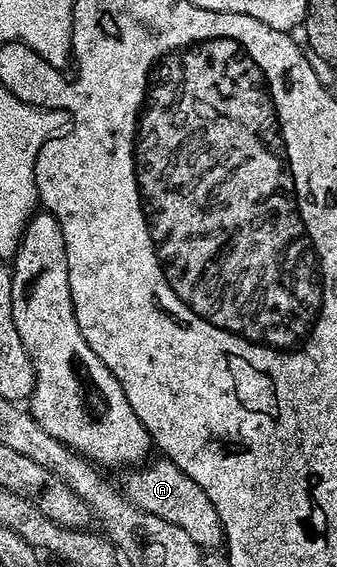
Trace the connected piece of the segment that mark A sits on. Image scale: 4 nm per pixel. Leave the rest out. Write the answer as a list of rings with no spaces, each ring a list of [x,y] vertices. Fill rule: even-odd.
[[[155,459],[126,474],[129,476],[125,479],[125,487],[123,486],[125,498],[134,503],[139,511],[163,517],[163,521],[171,521],[171,525],[179,525],[179,529],[184,529],[191,541],[195,541],[195,545],[202,549],[220,548],[225,541],[223,525],[207,493],[203,493],[203,489],[199,489],[199,485],[195,485],[195,481],[191,481],[191,477],[187,477],[187,473],[183,473],[183,469],[179,469],[179,465],[175,465],[170,459]]]

